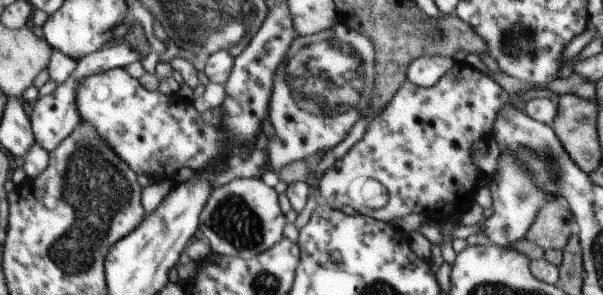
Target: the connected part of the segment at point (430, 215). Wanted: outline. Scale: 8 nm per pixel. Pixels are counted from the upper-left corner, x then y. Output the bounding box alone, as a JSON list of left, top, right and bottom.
[317,62,510,223]

